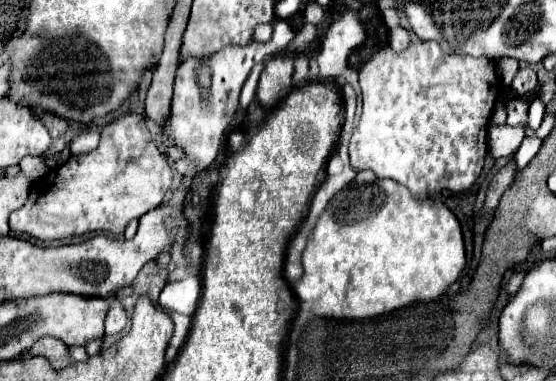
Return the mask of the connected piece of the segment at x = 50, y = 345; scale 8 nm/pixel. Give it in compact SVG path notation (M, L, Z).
M40 337L30 349L26 349L20 357L24 355L30 355L30 357L36 357L36 355L42 355L42 357L56 357L56 361L60 359L70 359L68 355L68 347L62 343L62 341L56 341L52 337Z

